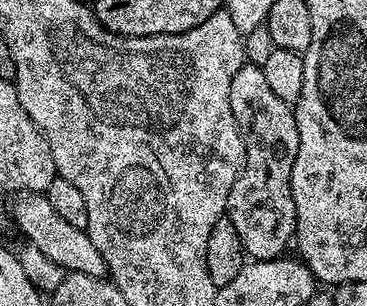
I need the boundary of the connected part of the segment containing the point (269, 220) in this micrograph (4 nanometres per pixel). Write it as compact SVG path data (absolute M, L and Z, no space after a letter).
M245 62L230 81L230 113L234 113L236 128L244 138L244 167L230 189L226 217L242 237L249 260L281 258L296 234L290 193L290 173L298 153L296 116L293 108L271 91L264 68L250 62Z

